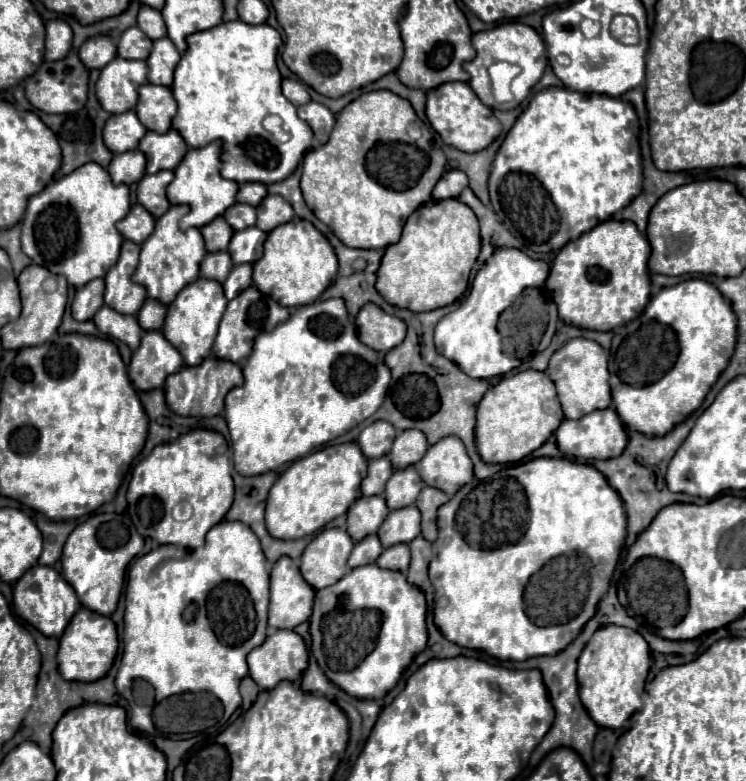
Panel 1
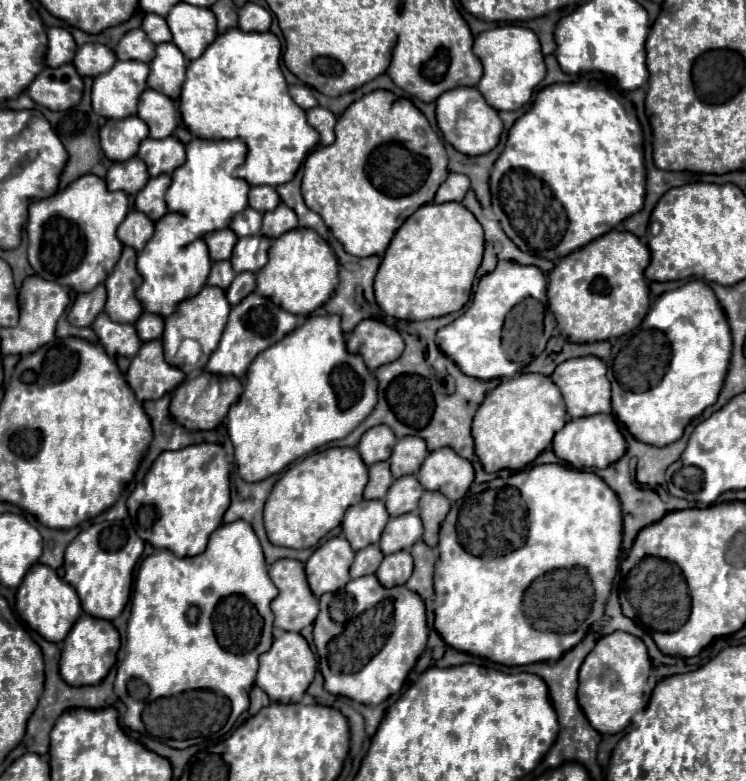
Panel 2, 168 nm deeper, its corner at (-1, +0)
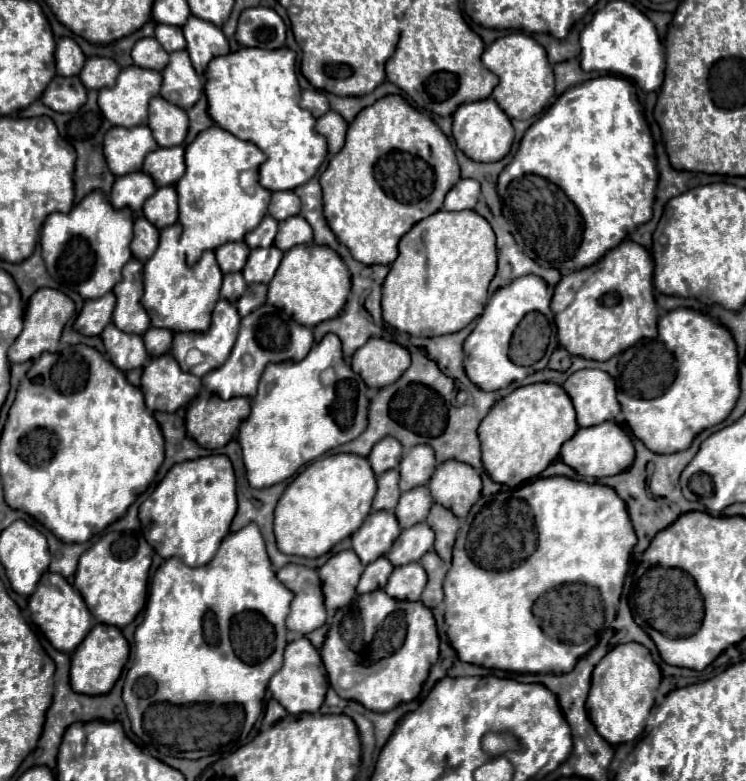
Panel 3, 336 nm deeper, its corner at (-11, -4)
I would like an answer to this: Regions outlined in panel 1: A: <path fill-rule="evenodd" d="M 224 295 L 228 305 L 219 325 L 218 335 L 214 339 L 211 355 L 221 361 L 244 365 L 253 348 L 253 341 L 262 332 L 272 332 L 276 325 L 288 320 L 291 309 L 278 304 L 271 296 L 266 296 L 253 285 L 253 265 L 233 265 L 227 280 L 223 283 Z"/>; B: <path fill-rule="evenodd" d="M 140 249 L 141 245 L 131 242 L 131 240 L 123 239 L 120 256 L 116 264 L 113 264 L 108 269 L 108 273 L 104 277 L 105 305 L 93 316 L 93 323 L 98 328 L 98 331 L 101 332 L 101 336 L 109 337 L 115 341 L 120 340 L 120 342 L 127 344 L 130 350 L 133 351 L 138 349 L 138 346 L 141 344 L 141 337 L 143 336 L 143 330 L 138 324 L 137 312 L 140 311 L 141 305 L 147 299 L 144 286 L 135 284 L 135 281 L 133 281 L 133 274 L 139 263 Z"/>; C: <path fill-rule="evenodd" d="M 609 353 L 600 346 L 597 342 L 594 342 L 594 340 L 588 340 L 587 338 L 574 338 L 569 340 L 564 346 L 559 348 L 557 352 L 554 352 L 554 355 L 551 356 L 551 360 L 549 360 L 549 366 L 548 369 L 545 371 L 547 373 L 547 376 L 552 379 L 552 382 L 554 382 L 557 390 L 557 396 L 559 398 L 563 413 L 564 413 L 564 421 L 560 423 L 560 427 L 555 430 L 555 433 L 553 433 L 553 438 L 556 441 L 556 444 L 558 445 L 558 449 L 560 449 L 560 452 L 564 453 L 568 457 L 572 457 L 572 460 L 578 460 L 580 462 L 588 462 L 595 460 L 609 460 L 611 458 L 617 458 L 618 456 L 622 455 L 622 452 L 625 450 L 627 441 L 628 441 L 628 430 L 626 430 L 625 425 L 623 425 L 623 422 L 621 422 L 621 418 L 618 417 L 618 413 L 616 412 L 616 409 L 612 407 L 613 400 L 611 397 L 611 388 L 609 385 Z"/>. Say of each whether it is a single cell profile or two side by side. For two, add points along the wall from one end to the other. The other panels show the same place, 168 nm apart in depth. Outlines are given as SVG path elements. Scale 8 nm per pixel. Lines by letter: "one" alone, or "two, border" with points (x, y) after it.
A: two, border (253, 285), (246, 287), (229, 301)
B: two, border (105, 305), (107, 304), (126, 315), (136, 315)
C: two, border (611, 406), (594, 409), (580, 417), (565, 419)

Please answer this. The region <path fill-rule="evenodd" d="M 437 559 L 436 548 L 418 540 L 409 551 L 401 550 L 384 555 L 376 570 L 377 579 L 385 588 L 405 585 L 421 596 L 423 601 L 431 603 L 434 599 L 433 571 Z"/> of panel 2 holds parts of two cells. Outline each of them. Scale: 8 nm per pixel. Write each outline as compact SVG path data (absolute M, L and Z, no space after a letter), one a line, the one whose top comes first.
M418 540L409 549L409 552L413 557L414 570L404 585L407 589L421 596L423 601L431 603L434 599L433 571L438 559L437 550L425 544L425 541Z
M401 550L393 554L384 555L379 569L376 570L377 579L385 588L404 585L414 570L414 561L411 553Z

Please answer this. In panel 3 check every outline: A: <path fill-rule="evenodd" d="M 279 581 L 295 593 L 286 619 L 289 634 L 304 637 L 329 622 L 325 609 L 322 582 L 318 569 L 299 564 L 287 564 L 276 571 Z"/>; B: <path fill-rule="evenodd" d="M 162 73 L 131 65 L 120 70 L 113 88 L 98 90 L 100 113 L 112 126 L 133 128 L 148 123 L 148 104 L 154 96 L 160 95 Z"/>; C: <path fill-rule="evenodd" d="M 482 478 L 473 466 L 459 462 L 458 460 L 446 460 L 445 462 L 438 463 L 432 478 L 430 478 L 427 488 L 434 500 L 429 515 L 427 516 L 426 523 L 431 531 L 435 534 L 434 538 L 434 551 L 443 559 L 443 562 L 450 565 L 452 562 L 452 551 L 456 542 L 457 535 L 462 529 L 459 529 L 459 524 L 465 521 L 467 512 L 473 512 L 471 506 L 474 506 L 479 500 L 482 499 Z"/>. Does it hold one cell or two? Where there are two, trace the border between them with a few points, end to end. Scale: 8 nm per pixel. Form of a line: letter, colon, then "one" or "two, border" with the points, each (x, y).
A: one
B: one
C: two, border (434, 503), (440, 503), (462, 520)

